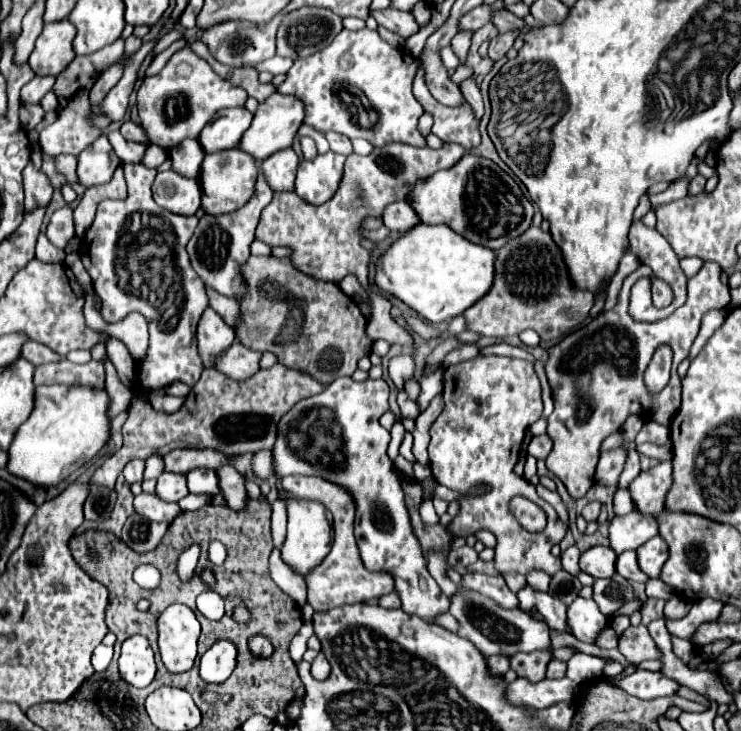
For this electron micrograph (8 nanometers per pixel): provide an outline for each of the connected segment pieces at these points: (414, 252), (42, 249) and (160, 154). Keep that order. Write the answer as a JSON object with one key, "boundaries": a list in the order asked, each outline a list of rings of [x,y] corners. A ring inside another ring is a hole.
{"boundaries":[[[[419,223],[383,253],[377,263],[375,285],[381,291],[399,297],[429,323],[439,325],[477,303],[493,285],[493,277],[495,251],[469,243],[449,225]]],[[[41,233],[39,239],[37,239],[35,257],[37,257],[39,261],[43,261],[43,263],[63,263],[63,259],[65,259],[65,251],[53,247],[51,241],[47,239],[47,235]]],[[[149,145],[147,151],[145,151],[143,165],[157,169],[165,159],[167,159],[167,151],[165,151],[165,149],[161,149],[161,147],[157,147],[157,145]]]]}

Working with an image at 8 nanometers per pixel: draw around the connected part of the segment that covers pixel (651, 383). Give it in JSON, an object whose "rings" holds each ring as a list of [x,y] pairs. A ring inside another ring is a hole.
{"rings":[[[659,347],[653,357],[653,363],[649,363],[645,371],[645,383],[649,391],[659,393],[667,385],[669,369],[671,369],[671,351],[669,347]]]}

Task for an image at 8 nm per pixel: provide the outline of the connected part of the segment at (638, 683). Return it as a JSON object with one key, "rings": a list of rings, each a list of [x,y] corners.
{"rings":[[[635,671],[633,675],[617,681],[621,689],[625,689],[629,695],[635,695],[639,699],[657,699],[675,695],[679,685],[673,679],[665,679],[665,675],[657,671]]]}

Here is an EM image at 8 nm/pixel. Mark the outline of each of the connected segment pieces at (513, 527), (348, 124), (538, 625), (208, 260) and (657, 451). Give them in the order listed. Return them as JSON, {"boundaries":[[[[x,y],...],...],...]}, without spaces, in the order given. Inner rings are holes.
{"boundaries":[[[[477,355],[471,361],[449,365],[443,371],[443,401],[445,407],[431,425],[429,469],[433,479],[439,485],[461,493],[471,491],[479,483],[487,483],[491,487],[483,497],[467,497],[459,501],[461,513],[447,527],[449,533],[466,538],[479,531],[479,527],[493,531],[497,535],[495,567],[499,573],[517,571],[527,575],[533,569],[541,569],[555,575],[561,569],[561,559],[551,555],[551,547],[561,543],[567,533],[567,525],[559,521],[555,509],[535,493],[535,487],[513,471],[527,427],[543,413],[541,385],[533,363],[513,357]],[[515,495],[531,497],[531,501],[545,511],[547,527],[541,533],[525,531],[511,515],[509,501]]],[[[343,29],[329,47],[297,59],[277,91],[305,99],[309,107],[305,123],[323,133],[335,131],[349,139],[363,137],[373,147],[393,141],[425,147],[425,137],[417,131],[423,107],[411,91],[417,65],[419,61],[413,55],[405,53],[405,49],[391,47],[377,31]]],[[[457,591],[451,599],[449,613],[457,619],[457,635],[471,641],[481,655],[513,655],[519,651],[537,651],[549,647],[549,627],[547,623],[531,619],[521,609],[503,609],[493,599],[487,599],[475,591]]],[[[259,169],[255,193],[249,199],[249,203],[245,203],[239,211],[233,211],[227,215],[207,215],[205,213],[199,219],[199,225],[187,245],[187,253],[191,257],[191,265],[197,271],[197,275],[203,279],[203,283],[213,287],[217,293],[223,293],[223,295],[229,295],[235,299],[237,299],[237,295],[241,295],[243,279],[241,279],[237,267],[241,263],[245,263],[245,259],[249,257],[249,243],[253,241],[253,233],[259,223],[259,215],[271,203],[271,199],[273,199],[273,189],[269,187],[263,171]]],[[[643,443],[638,445],[636,449],[641,455],[647,455],[647,457],[653,457],[653,459],[659,459],[659,461],[669,461],[673,456],[671,448],[665,445],[657,446],[652,443]]]]}

